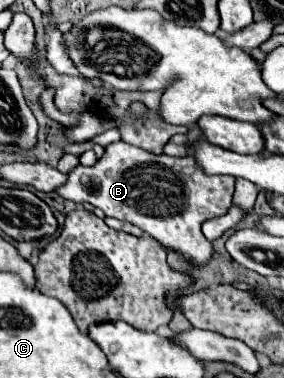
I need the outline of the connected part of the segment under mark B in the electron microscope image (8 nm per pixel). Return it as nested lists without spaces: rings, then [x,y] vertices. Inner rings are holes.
[[[112,143],[102,159],[92,167],[78,165],[68,175],[68,181],[56,193],[68,201],[92,203],[108,217],[116,217],[140,227],[162,245],[180,251],[196,265],[212,257],[212,243],[200,231],[206,219],[220,217],[228,211],[234,195],[234,177],[206,175],[192,157],[154,155],[128,143]]]

